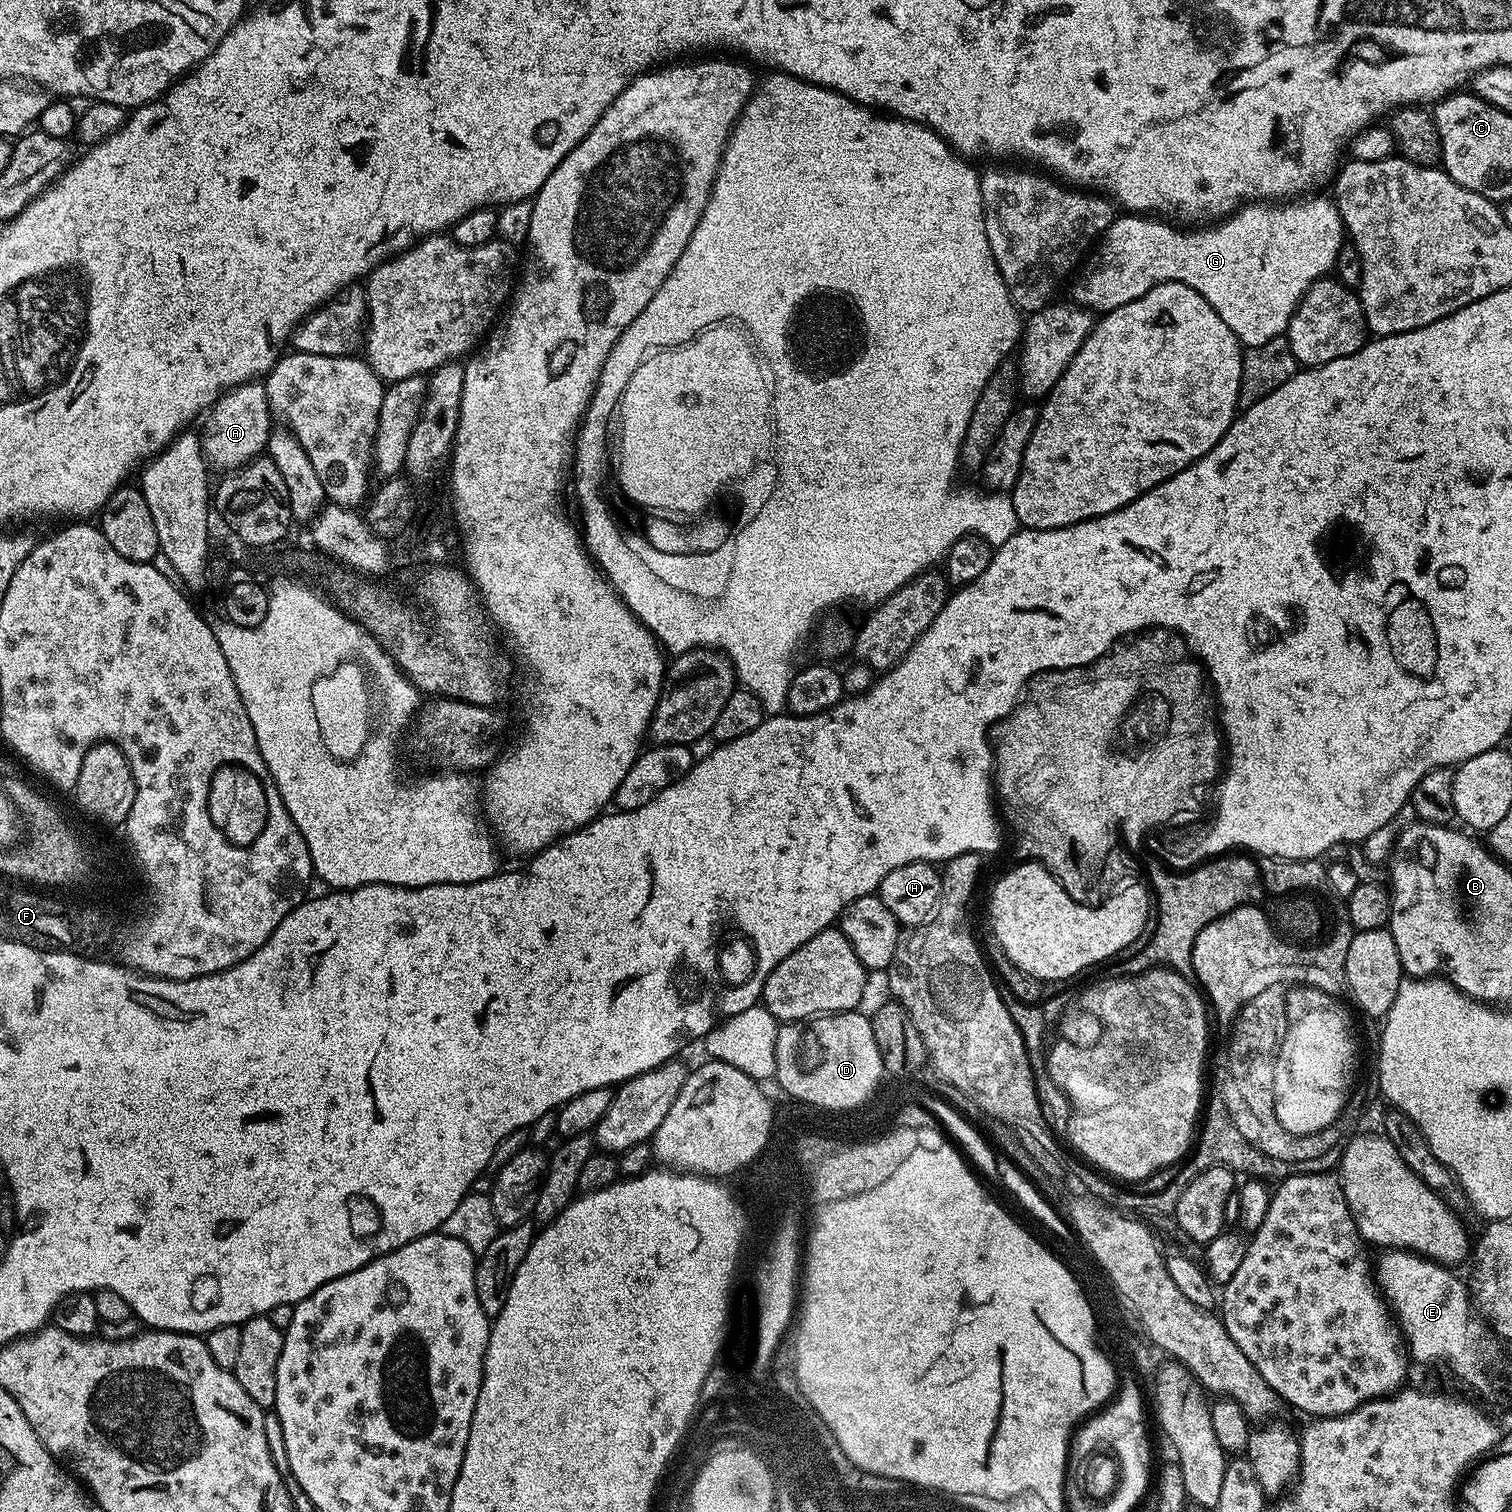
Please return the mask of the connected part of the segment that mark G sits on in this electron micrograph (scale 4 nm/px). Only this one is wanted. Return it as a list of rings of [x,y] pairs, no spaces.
[[[1304,198],[1299,202],[1290,202],[1281,206],[1269,206],[1264,202],[1254,202],[1249,206],[1241,207],[1239,210],[1233,212],[1231,216],[1205,227],[1208,228],[1205,232],[1180,233],[1178,229],[1171,228],[1168,224],[1163,224],[1160,221],[1163,219],[1149,218],[1144,214],[1117,215],[1113,219],[1111,226],[1100,237],[1094,251],[1083,261],[1082,267],[1075,273],[1075,276],[1077,276],[1076,281],[1072,284],[1073,297],[1071,296],[1071,299],[1081,308],[1089,309],[1096,314],[1103,314],[1110,310],[1118,310],[1118,306],[1126,306],[1126,302],[1134,302],[1134,298],[1142,298],[1142,294],[1146,294],[1154,286],[1165,284],[1166,282],[1182,282],[1186,286],[1190,286],[1190,290],[1198,290],[1198,294],[1202,294],[1202,298],[1206,298],[1206,302],[1210,302],[1210,306],[1214,306],[1218,318],[1222,318],[1222,322],[1226,322],[1226,326],[1230,326],[1230,330],[1240,339],[1241,345],[1248,348],[1262,346],[1262,342],[1270,342],[1270,338],[1283,336],[1287,333],[1288,323],[1296,312],[1296,308],[1300,305],[1300,299],[1302,299],[1314,281],[1327,277],[1335,269],[1340,248],[1346,243],[1344,223],[1340,221],[1340,215],[1338,214],[1335,203],[1331,199],[1308,199],[1312,198]]]

